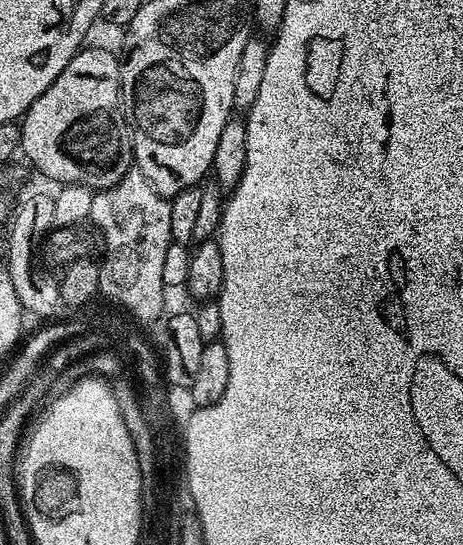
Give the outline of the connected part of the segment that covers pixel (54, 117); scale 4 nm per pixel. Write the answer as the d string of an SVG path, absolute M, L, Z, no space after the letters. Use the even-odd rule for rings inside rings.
M83 47L64 70L60 78L32 102L25 116L21 117L21 155L30 159L30 164L38 172L43 172L58 186L78 185L91 190L113 187L132 168L132 145L130 129L126 123L126 113L122 106L122 69L119 57L114 57L106 48Z

